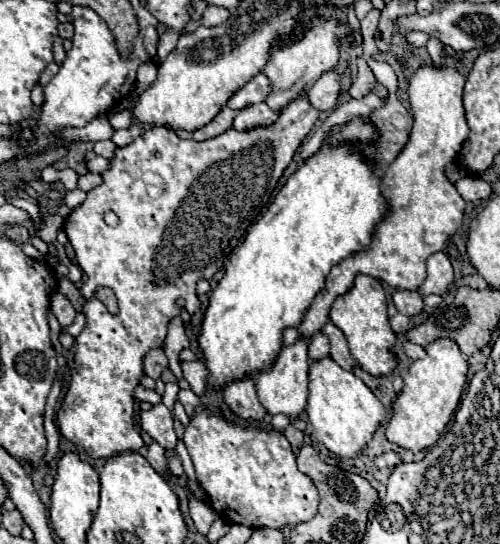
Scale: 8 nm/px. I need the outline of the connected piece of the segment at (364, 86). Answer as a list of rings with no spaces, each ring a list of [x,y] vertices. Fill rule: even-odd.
[[[358,60],[358,80],[352,84],[350,94],[352,94],[354,98],[360,98],[360,96],[364,96],[364,94],[370,92],[370,90],[374,90],[376,94],[380,94],[380,96],[384,96],[384,98],[388,96],[388,90],[386,90],[382,84],[376,82],[376,78],[374,78],[372,70],[368,68],[366,60]]]

